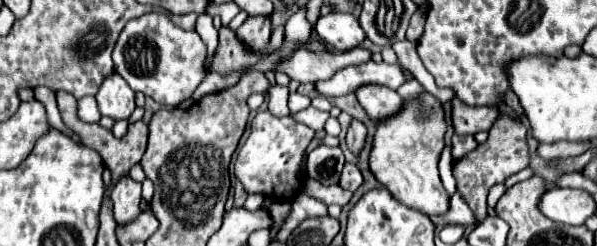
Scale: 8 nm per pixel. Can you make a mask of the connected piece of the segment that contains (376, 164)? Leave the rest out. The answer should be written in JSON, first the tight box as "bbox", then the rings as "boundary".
{"bbox":[369,93,449,217],"boundary":[[[425,93],[419,101],[407,101],[403,113],[377,123],[373,151],[369,157],[369,167],[377,181],[387,187],[399,203],[421,211],[427,217],[445,215],[449,211],[449,193],[445,191],[437,171],[439,155],[445,145],[445,129],[441,103],[433,95]]]}

